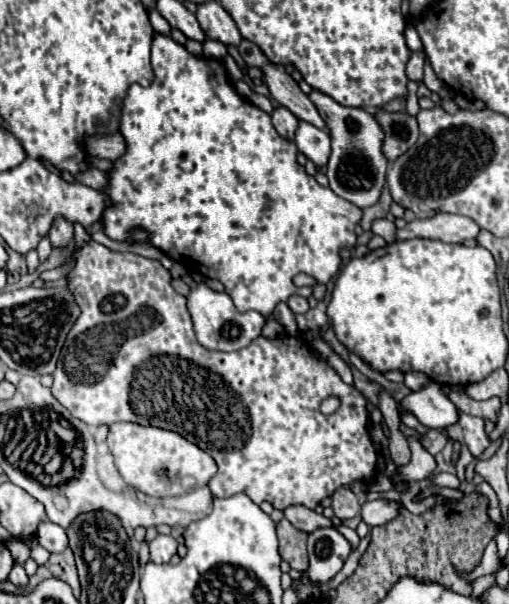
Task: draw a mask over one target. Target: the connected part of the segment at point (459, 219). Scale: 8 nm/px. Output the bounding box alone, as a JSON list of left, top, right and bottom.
[397,213,481,243]

